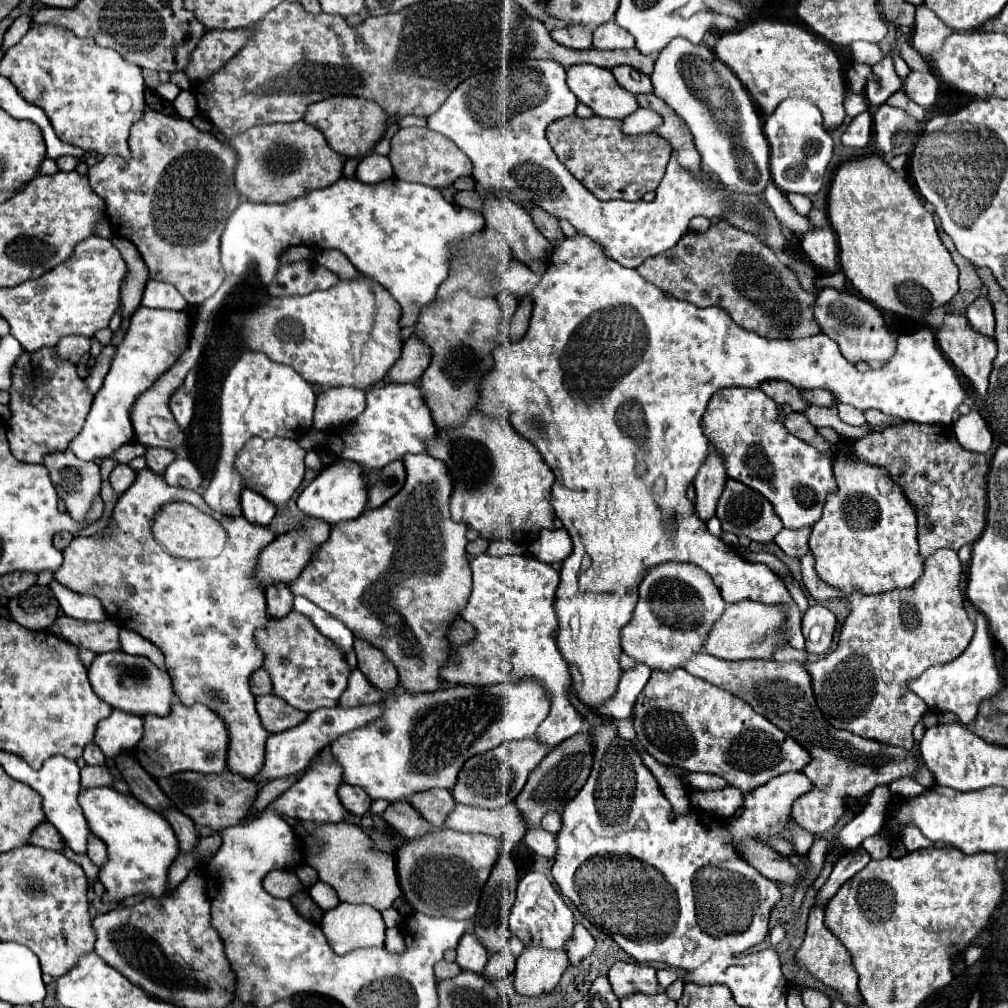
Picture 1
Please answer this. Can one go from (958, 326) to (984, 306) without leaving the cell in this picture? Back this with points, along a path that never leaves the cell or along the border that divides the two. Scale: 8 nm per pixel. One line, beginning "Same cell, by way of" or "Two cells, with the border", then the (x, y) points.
Two cells, with the border (965, 314), (967, 320), (970, 322), (971, 328), (974, 328), (975, 332), (981, 333), (983, 336), (989, 337), (991, 340), (995, 339)

